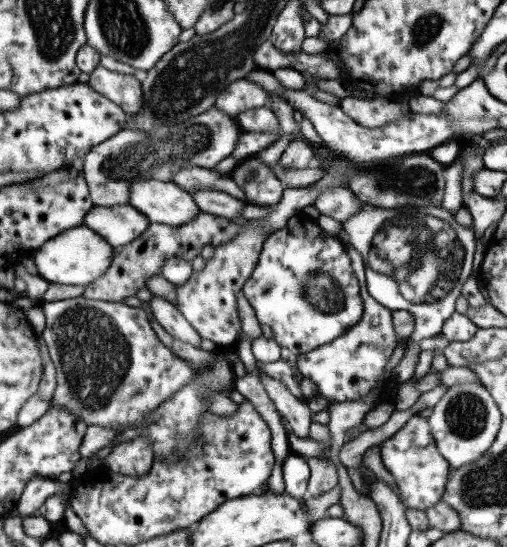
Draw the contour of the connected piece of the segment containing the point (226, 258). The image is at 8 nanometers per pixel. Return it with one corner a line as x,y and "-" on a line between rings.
336,172
322,175
320,180
304,188
284,188
280,200
272,206
272,211
264,217
253,219
250,223
238,225
236,235
230,240
214,245
212,256
204,261
204,268
190,273
190,277
181,284
173,286
175,308
188,322
188,325
200,336
215,343
219,348
232,347
241,332
241,320
244,312
236,307
236,294
241,292
244,282
250,277
257,258
268,234
286,225
290,216
299,212
301,208
312,204
314,197
328,187
344,186

